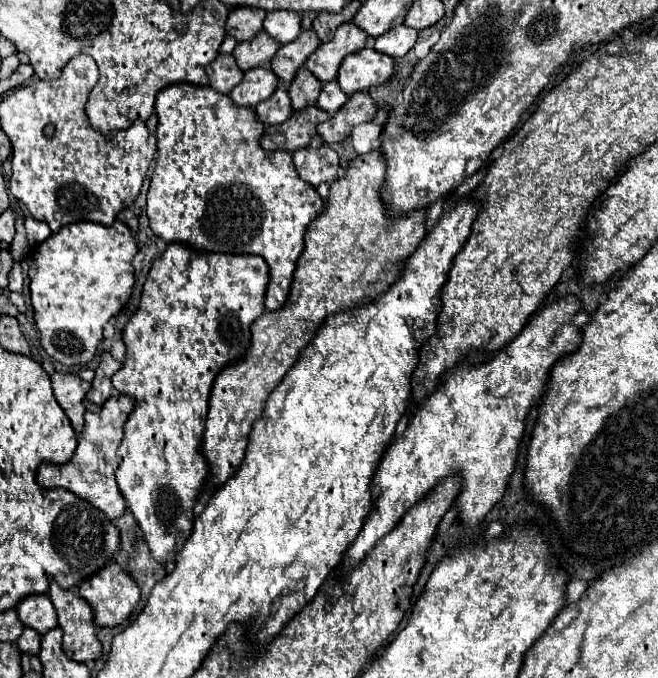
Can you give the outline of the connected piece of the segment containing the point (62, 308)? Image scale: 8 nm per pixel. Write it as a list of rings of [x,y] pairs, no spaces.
[[[78,221],[72,225],[64,225],[64,229],[60,229],[58,233],[52,233],[26,257],[34,321],[40,331],[40,343],[50,357],[64,365],[84,365],[94,359],[96,347],[102,339],[102,327],[124,307],[132,293],[132,259],[136,253],[136,241],[126,223],[114,221],[106,227],[92,221]]]

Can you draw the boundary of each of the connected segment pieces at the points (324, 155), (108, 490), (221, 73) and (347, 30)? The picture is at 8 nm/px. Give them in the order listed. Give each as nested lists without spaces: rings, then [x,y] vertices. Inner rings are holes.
[[[328,145],[298,149],[292,153],[292,159],[296,173],[312,187],[318,187],[320,183],[330,183],[338,177],[338,155]]]
[[[112,395],[104,405],[100,413],[86,413],[84,415],[84,431],[78,437],[78,447],[72,455],[70,461],[56,465],[56,463],[42,463],[38,467],[38,485],[52,489],[52,487],[62,487],[78,495],[80,499],[86,499],[92,503],[96,509],[100,509],[108,519],[116,519],[124,513],[126,503],[124,497],[120,495],[120,489],[116,487],[114,481],[114,471],[116,471],[116,449],[122,439],[122,427],[134,407],[134,399],[128,395]]]
[[[220,53],[208,67],[206,67],[210,87],[220,91],[220,93],[230,93],[240,81],[242,81],[242,71],[236,65],[236,59],[232,53]]]
[[[352,21],[340,25],[336,29],[336,37],[328,43],[322,43],[306,61],[306,67],[322,81],[336,81],[336,73],[340,63],[344,61],[346,55],[356,53],[360,49],[366,47],[368,43],[368,35],[356,27]]]

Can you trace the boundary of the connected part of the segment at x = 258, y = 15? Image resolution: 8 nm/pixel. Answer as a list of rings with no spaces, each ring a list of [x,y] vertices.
[[[238,7],[228,15],[226,31],[238,43],[248,41],[264,29],[264,19],[266,19],[266,11],[260,11],[256,7]]]

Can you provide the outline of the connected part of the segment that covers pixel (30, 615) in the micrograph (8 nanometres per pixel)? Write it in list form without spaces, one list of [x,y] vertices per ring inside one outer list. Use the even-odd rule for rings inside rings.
[[[38,593],[38,595],[28,595],[16,605],[16,613],[20,621],[32,629],[36,629],[40,635],[50,631],[52,627],[58,625],[56,609],[48,595]]]

